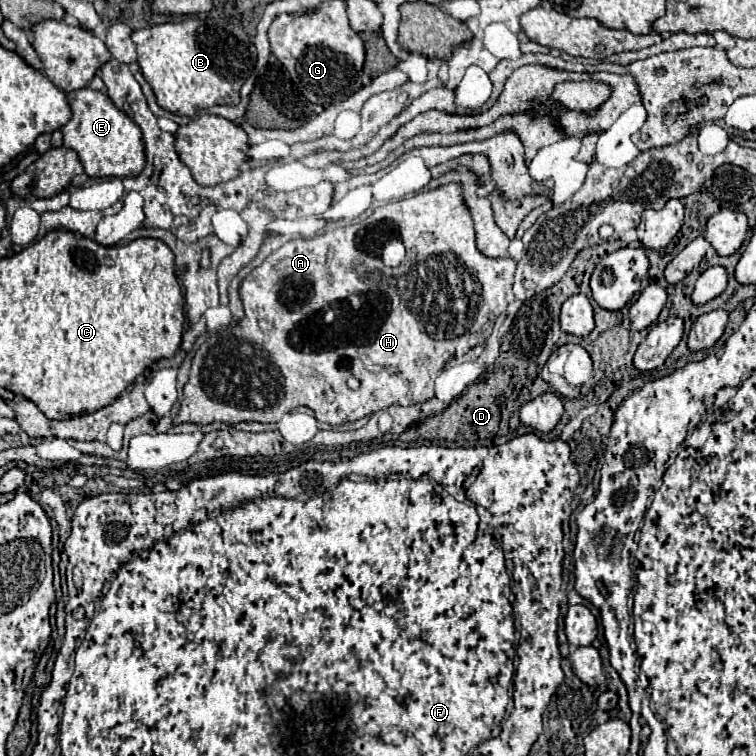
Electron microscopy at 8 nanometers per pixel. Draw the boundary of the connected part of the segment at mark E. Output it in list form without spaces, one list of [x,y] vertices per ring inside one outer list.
[[[80,88],[66,92],[66,98],[72,108],[72,118],[60,128],[64,134],[64,146],[78,152],[86,174],[92,178],[138,176],[144,168],[144,142],[140,128],[100,90]]]

